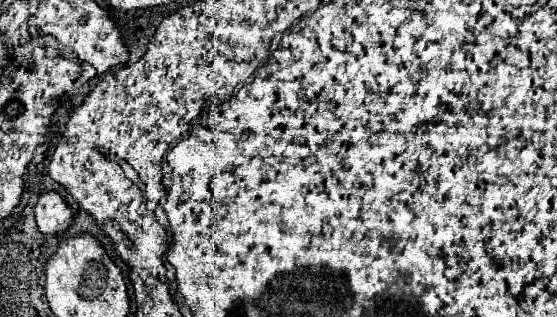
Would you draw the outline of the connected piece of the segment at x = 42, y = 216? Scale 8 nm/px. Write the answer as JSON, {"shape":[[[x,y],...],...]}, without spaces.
{"shape":[[[56,192],[42,194],[34,210],[36,210],[38,230],[46,236],[56,236],[60,232],[66,232],[68,226],[72,224],[72,212],[62,200],[62,196],[58,196]]]}

